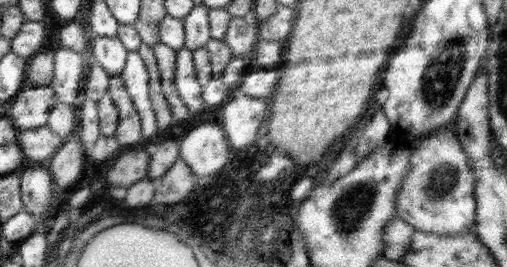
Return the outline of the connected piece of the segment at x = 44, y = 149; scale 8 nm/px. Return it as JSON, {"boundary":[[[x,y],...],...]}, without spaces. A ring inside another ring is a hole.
{"boundary":[[[47,125],[19,131],[16,140],[25,158],[31,158],[33,162],[51,158],[65,141]]]}

